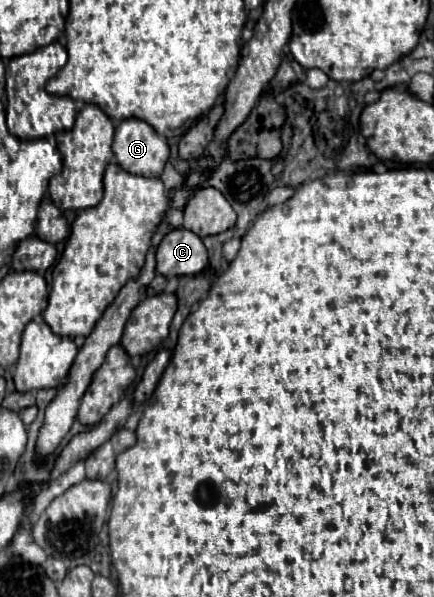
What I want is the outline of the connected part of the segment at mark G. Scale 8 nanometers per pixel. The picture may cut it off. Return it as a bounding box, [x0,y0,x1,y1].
[113,119,169,177]

